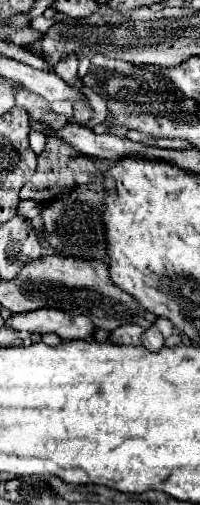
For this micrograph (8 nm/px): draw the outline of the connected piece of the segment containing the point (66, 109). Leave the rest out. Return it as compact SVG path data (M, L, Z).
M53 102L51 104L51 110L57 112L57 114L61 114L61 116L65 116L69 124L77 124L73 120L73 104L69 104L69 102Z

